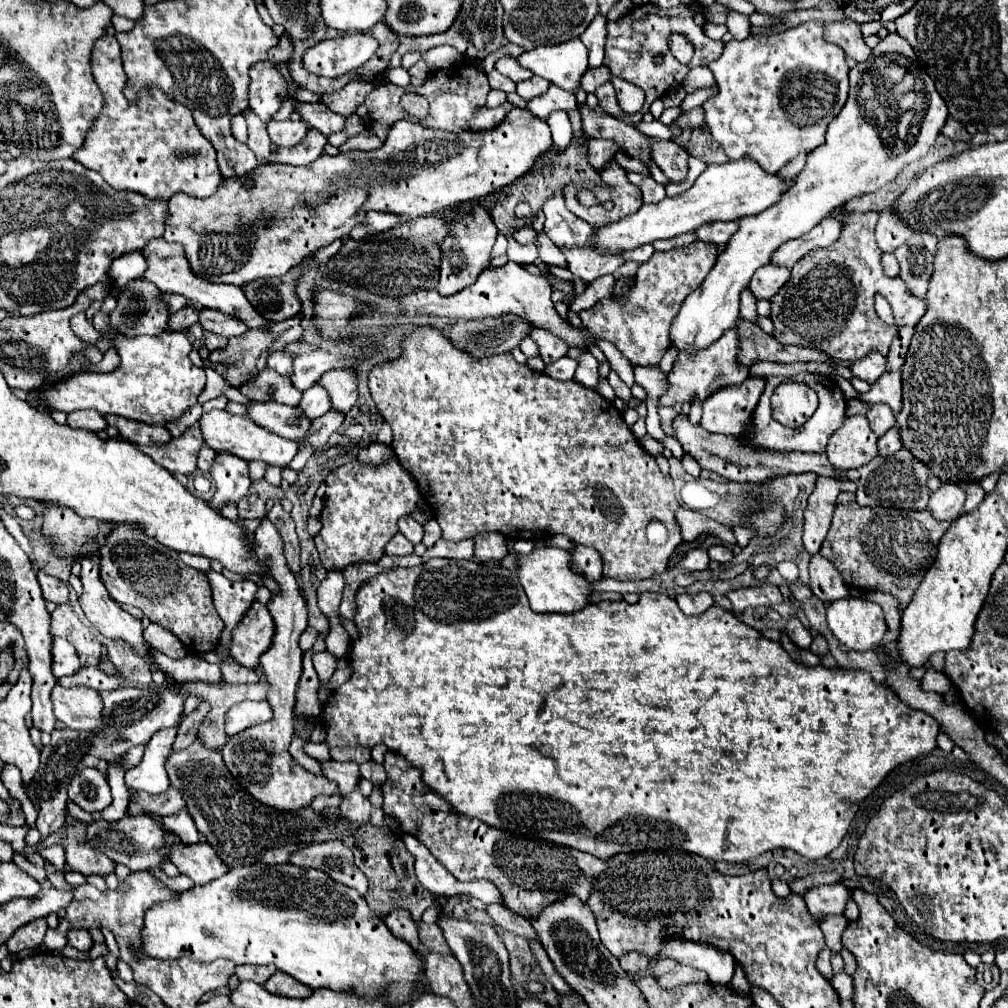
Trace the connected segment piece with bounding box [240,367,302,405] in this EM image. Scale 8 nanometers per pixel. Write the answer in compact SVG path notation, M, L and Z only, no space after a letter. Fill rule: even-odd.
M268 367L258 375L256 381L242 385L240 391L250 399L262 399L262 401L274 399L284 405L298 405L298 401L302 399L302 393L292 387L288 377L282 377L280 373Z

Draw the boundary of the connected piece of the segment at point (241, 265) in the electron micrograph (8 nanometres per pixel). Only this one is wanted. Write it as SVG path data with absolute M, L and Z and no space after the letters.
M510 109L502 121L502 125L498 125L498 129L488 129L488 131L460 131L460 133L448 133L448 131L434 131L434 129L426 129L416 121L398 121L392 125L388 139L384 141L384 145L376 151L348 151L348 153L340 153L336 157L330 155L322 155L318 157L318 161L314 161L308 167L292 167L292 165L278 165L278 163L266 163L266 165L258 165L258 169L254 171L254 177L250 177L252 187L246 189L246 185L242 185L242 181L222 181L216 189L216 193L212 193L210 197L198 199L198 197L190 197L186 193L176 193L174 197L170 197L168 201L168 217L166 217L166 229L164 229L164 237L172 237L172 241L182 243L186 249L186 259L192 267L192 271L196 275L200 275L206 281L212 283L232 283L232 285L244 285L248 281L256 281L262 277L280 277L284 273L288 273L292 267L296 267L306 255L314 253L316 249L332 243L334 239L342 239L344 235L348 235L362 219L368 211L384 211L384 213L396 213L408 219L414 217L422 217L422 215L434 215L440 213L442 209L450 207L450 205L458 205L462 201L476 201L482 199L486 195L492 195L494 191L502 189L504 185L516 181L518 177L522 177L524 173L528 173L536 161L552 147L552 137L550 137L550 129L546 125L546 121L538 119L532 111L528 109Z

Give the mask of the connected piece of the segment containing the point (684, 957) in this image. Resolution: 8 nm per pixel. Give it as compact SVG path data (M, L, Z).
M672 937L662 945L660 959L670 957L680 965L690 965L704 969L710 983L726 985L734 977L734 957L728 951L714 949L714 945L698 945L696 941L682 941L682 937Z

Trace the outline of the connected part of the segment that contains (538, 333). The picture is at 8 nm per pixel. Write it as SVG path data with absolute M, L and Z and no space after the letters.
M532 329L532 331L528 333L528 337L532 337L532 339L536 341L536 345L538 345L538 349L540 349L540 357L544 359L546 365L554 363L556 359L560 359L562 355L568 353L568 345L566 345L562 339L554 337L554 335L552 335L550 331L546 331L546 329Z

